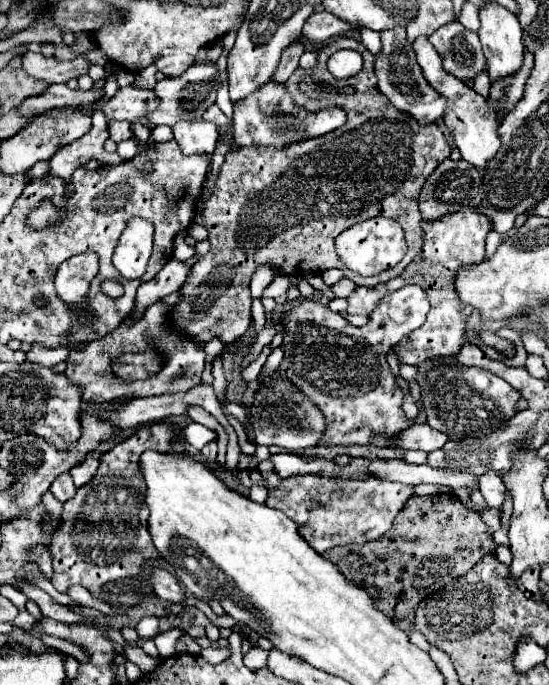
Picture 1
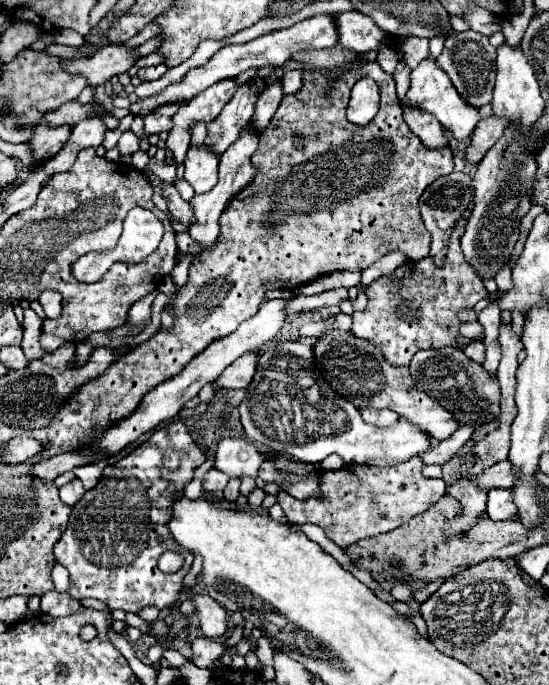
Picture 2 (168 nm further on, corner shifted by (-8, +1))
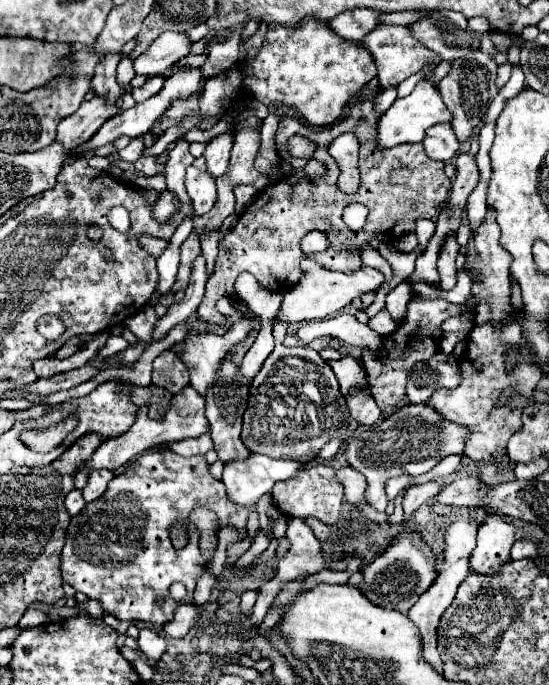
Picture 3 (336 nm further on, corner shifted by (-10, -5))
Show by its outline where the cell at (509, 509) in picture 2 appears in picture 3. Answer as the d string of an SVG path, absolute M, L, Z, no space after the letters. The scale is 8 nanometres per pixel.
M490 513L486 523L478 529L478 541L470 555L470 571L480 575L496 575L500 567L510 561L510 547L514 543L514 525L504 515Z

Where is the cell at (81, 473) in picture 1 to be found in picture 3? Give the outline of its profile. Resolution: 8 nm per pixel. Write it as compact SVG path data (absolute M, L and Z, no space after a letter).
M108 469L94 471L94 473L90 475L88 485L82 489L84 499L86 499L88 503L90 503L90 501L100 499L100 497L102 497L102 493L106 491L106 487L108 487L108 483L110 483L110 479L112 479L112 477L114 477L114 473L112 473L112 471L108 471Z

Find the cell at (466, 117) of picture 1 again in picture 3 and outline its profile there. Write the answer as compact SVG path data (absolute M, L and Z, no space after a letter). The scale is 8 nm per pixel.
M420 81L416 83L414 91L404 97L404 99L396 99L394 105L378 119L378 125L376 125L376 149L388 149L388 147L394 147L394 145L400 145L400 143L420 143L424 137L426 137L426 129L436 125L436 123L450 123L450 117L452 113L444 107L442 99L440 99L440 93L432 87L430 81Z

